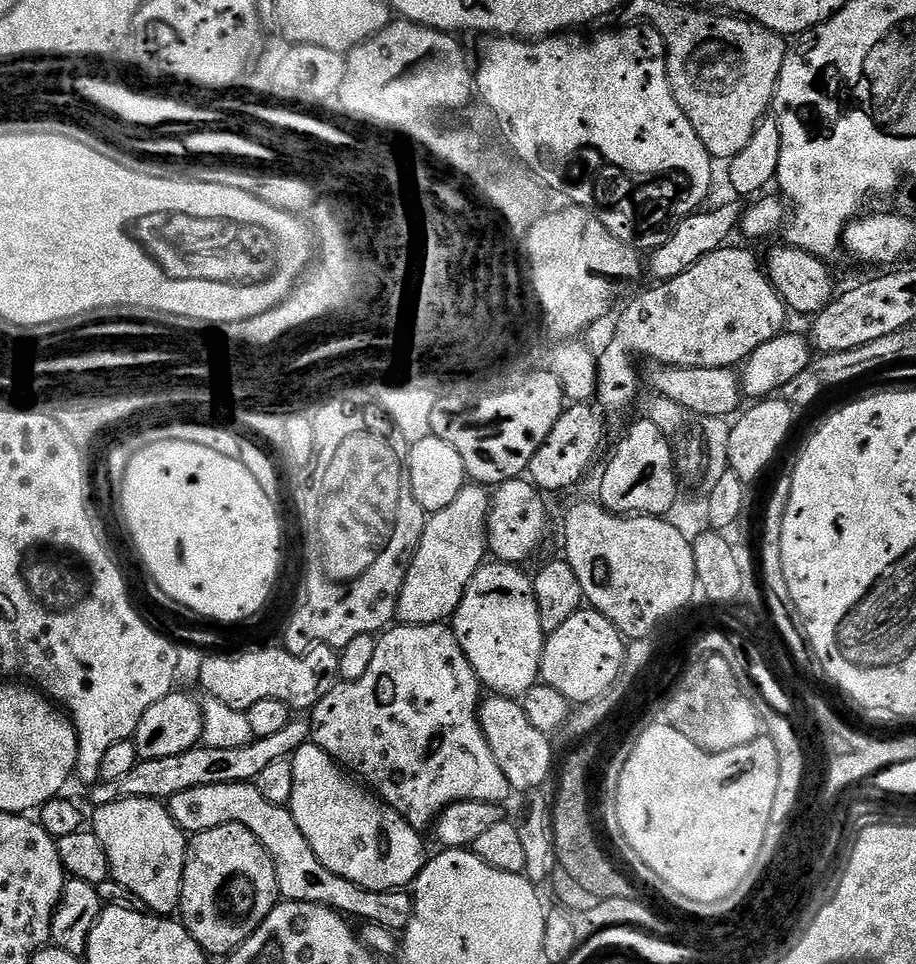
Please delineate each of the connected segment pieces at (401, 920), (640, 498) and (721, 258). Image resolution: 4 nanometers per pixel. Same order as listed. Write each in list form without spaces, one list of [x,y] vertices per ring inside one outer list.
[[[255,783],[198,786],[195,790],[182,790],[182,794],[174,794],[168,799],[166,807],[174,822],[186,834],[214,830],[227,824],[246,826],[246,830],[250,830],[250,834],[254,834],[254,838],[258,838],[258,842],[262,842],[270,854],[276,871],[276,887],[284,900],[321,904],[353,921],[377,924],[395,934],[403,933],[408,927],[412,917],[411,891],[366,890],[326,870],[326,866],[318,862],[314,850],[310,850],[302,830],[298,830],[298,822],[294,822],[291,807],[266,802]]]
[[[649,418],[634,421],[604,468],[599,503],[613,514],[667,517],[668,511],[678,499],[678,473],[672,443],[669,436],[658,430]]]
[[[722,246],[687,268],[678,278],[657,283],[656,288],[636,296],[620,312],[616,320],[616,333],[604,353],[599,353],[595,403],[605,413],[624,412],[636,400],[640,392],[640,380],[632,373],[632,352],[636,356],[649,356],[657,365],[669,368],[732,368],[743,365],[762,342],[785,331],[784,319],[789,309],[776,294],[776,288],[768,281],[762,260],[748,248]]]

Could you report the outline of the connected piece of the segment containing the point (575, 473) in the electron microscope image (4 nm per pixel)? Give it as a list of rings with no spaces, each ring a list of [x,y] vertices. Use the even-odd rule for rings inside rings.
[[[573,403],[565,407],[564,413],[554,422],[550,438],[542,442],[538,454],[530,462],[527,475],[533,484],[545,494],[564,492],[572,488],[588,472],[588,467],[596,460],[600,447],[604,444],[605,417],[591,403]]]

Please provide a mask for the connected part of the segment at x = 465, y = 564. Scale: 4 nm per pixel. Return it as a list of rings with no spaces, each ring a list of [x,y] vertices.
[[[475,482],[465,483],[464,489],[446,506],[446,510],[431,513],[424,521],[424,533],[416,553],[408,562],[402,590],[396,607],[400,624],[443,624],[462,602],[462,594],[486,560],[486,529],[488,511],[492,505],[489,489]]]

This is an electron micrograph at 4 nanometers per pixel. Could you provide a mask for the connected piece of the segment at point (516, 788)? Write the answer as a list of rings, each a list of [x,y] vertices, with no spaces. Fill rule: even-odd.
[[[489,695],[482,704],[482,723],[484,733],[488,736],[488,744],[492,748],[492,753],[496,756],[501,770],[506,774],[509,789],[513,793],[521,792],[527,794],[533,790],[543,789],[544,783],[554,776],[554,760],[552,764],[552,744],[549,733],[536,729],[530,723],[530,718],[526,718],[523,703],[517,702],[510,696]]]

